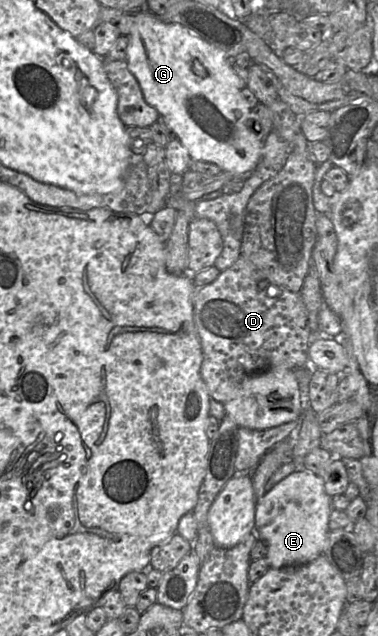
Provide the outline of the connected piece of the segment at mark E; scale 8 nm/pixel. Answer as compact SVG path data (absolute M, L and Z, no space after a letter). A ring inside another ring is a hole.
M303 467L279 481L256 502L255 533L267 546L266 558L271 568L283 568L309 563L324 554L329 533L330 496L324 489L323 479Z

